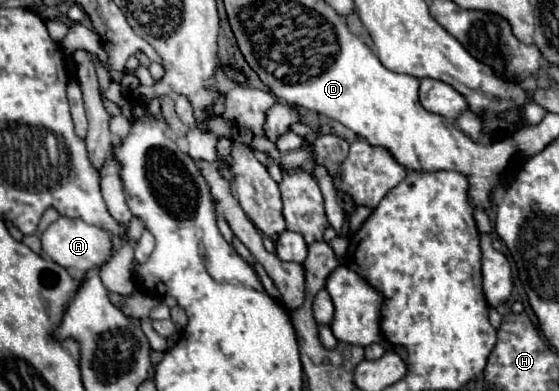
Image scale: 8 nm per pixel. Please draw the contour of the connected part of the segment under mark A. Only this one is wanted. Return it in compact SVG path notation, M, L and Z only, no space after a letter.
M59 217L57 221L53 221L43 233L41 233L41 247L45 251L45 255L49 259L53 259L57 265L69 269L77 269L81 273L85 273L87 269L101 265L105 261L111 259L111 239L109 233L103 231L101 227L95 225L87 225L81 219L71 219L71 217Z

